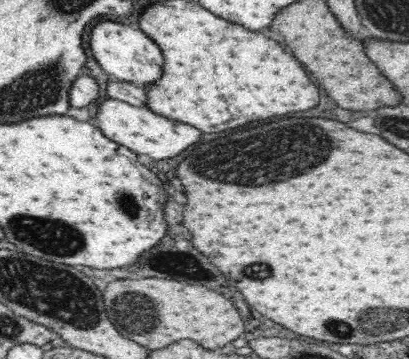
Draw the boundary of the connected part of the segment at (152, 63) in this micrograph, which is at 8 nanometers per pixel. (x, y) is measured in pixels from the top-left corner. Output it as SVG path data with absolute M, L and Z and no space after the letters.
M112 20L97 23L89 36L89 49L103 71L113 79L147 87L163 73L161 49L135 24L127 25Z

